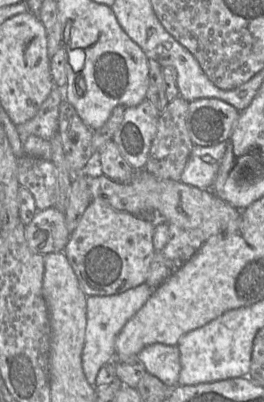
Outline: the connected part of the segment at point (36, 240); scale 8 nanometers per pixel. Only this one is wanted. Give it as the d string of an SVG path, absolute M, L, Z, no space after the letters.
M56 206L39 211L25 227L30 250L40 255L63 252L70 237L66 215Z

